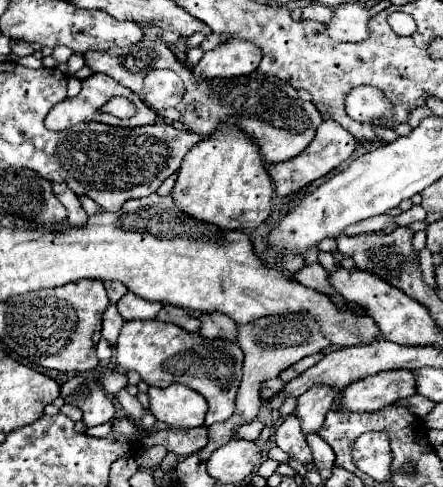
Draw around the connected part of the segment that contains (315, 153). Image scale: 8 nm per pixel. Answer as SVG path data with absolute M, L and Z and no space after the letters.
M325 120L319 128L317 128L317 136L315 140L307 146L307 150L287 162L281 162L281 164L271 164L267 166L267 172L269 176L273 178L273 184L277 188L277 194L279 196L287 196L287 194L293 194L297 192L299 188L303 188L305 184L311 184L313 180L325 176L327 172L331 172L333 168L337 168L341 162L345 162L353 150L357 146L357 140L355 136L351 136L345 128L341 128L339 124L335 124L333 120Z

